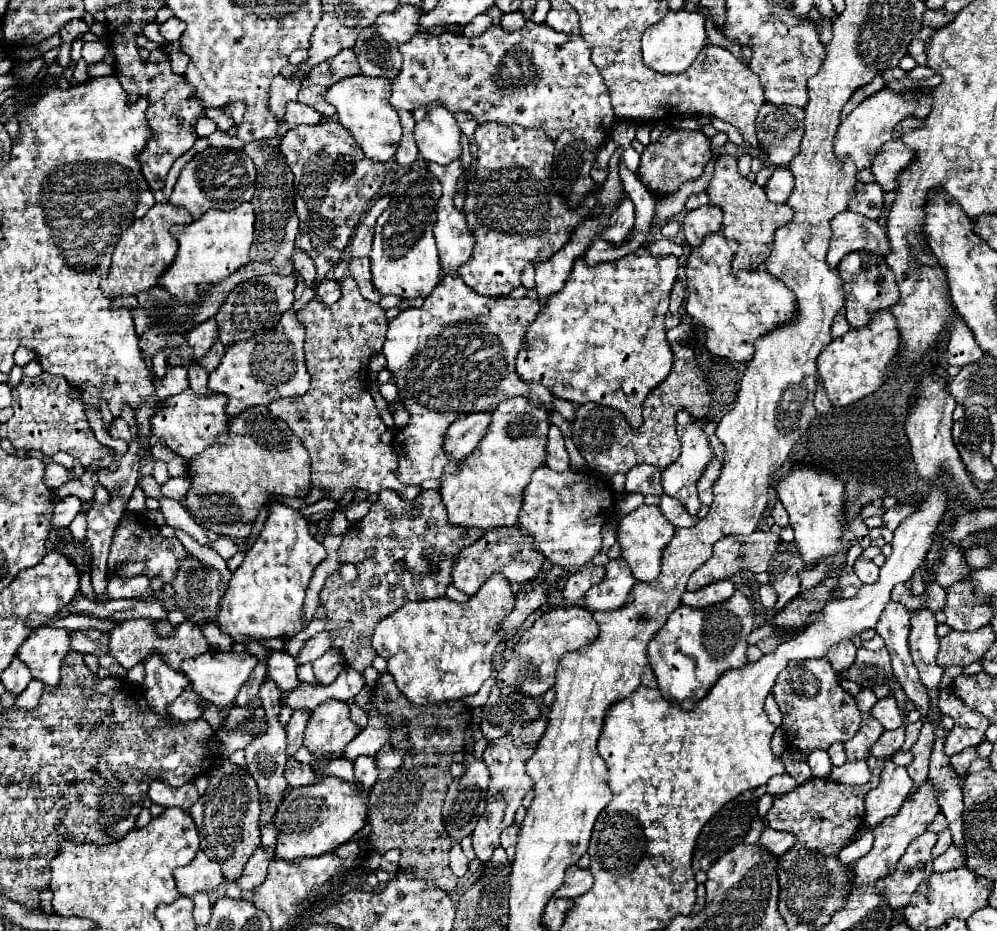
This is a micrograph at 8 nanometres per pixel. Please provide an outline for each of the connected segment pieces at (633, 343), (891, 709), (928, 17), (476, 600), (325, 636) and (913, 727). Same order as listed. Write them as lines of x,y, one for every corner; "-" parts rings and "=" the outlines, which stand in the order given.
639,248
637,252
633,254
627,254
615,262
601,262
601,264
595,264
595,266
589,266
583,258
575,260
575,266
569,274
569,280
565,282
563,290
553,294
551,300
547,300
547,304
541,308
539,316
535,318
535,322
527,328
527,338
525,338
525,356
517,356
517,374
527,380
527,382
541,382
543,386
547,386
551,390
553,396
557,398
563,398
563,400
571,400
575,404
585,404
585,402
597,402
597,404
603,404
603,406
611,406
619,412
625,414
627,422
633,426
633,428
639,428
641,426
641,410
643,410
643,400
645,396
661,382
665,380
665,376
671,372
671,364
673,364
673,352
669,348
669,342
666,338
666,329
663,326
663,318
667,314
667,308
669,308
669,294
671,294
671,288
675,284
675,278
677,278
677,258
675,256
665,256
665,258
653,258
649,254
647,248
=
891,696
877,700
875,708
871,710
871,716
875,716
887,730
899,728
903,724
903,716
895,704
895,698
891,698
=
927,8
927,10
923,12
923,20
921,20
921,24
923,24
923,26
929,26
929,28
935,30
935,28
941,28
941,26
949,24
953,18
955,18
955,14
947,12
947,10
943,10
943,8
939,8
939,10
931,10
931,8
=
493,574
465,604
445,596
411,602
375,626
373,648
389,664
397,688
411,704
439,704
475,694
491,676
491,658
501,642
497,628
513,610
515,594
503,574
=
319,632
315,634
311,640
305,642
301,654
299,654
299,664
305,664
305,662
313,662
315,658
323,656
327,650
331,648
331,638
329,638
329,632
=
915,722
915,724
907,724
907,738
905,738
905,744
903,744
903,748
901,750
909,750
915,742
917,742
917,738
919,738
919,730
921,730
921,722

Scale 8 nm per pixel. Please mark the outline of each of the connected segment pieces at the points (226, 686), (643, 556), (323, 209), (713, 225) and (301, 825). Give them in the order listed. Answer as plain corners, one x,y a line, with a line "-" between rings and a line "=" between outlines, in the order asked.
205,652
197,658
189,658
183,662
183,674
191,680
193,690
203,698
213,702
217,708
229,708
233,704
233,698
237,696
237,692
241,690
241,686
247,682
249,674
253,672
253,668
257,666
257,656
249,654
249,652
=
641,504
635,512
631,512
629,516
625,516
619,522
617,542
623,548
621,558
627,560
627,564
633,570
633,576
639,582
651,582
651,580
655,580
655,576
659,576
663,548
667,548
667,544
673,536
673,530
675,530
675,526
661,514
659,506
647,506
647,504
=
339,122
297,126
285,134
279,148
295,174
295,210
301,220
295,246
313,258
321,280
339,264
355,226
375,200
385,180
385,164
369,160
=
705,204
687,212
683,218
683,232
687,242
691,246
701,244
707,234
721,230
721,220
723,220
723,212
713,204
=
323,778
321,782
303,786
303,788
289,788
287,796
283,798
283,802
277,808
275,814
275,828
279,828
277,832
277,856
285,862
295,862
301,858
315,858
321,854
327,854
331,850
335,850
337,846
345,844
355,832
359,832
363,828
363,824
367,822
367,792
353,788
349,782
341,780
341,778

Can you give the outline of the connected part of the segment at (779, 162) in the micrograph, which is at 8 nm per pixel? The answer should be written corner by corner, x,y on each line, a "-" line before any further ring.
763,104
763,108
757,114
757,140
763,148
767,160
775,166
787,166
793,156
799,152
799,142
803,136
803,108
791,105
776,105
778,110
771,104

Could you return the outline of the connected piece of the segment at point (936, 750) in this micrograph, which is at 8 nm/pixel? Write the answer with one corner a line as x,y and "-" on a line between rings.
937,726
935,732
935,744
931,752
931,764
929,764
929,778
935,784
937,796
939,796
939,806
945,818
949,820
949,830
953,834
953,844
965,854
965,844
963,844
963,794
959,780
955,780
955,772
949,768
949,756
943,752
943,742
947,738
947,732

